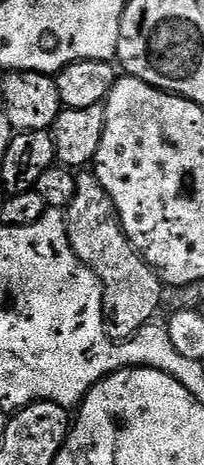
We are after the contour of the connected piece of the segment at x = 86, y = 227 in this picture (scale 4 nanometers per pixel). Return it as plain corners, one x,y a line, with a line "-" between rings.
85,169
77,175
75,201
67,208
67,233
79,261
101,282
107,337
114,341
132,340
138,331
154,322
153,314
161,307
163,284
123,233
115,205
92,170

